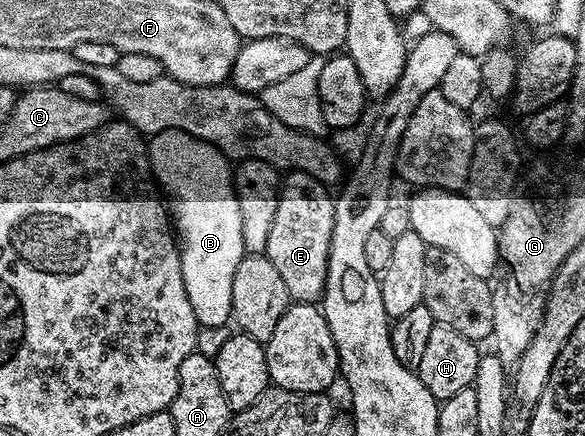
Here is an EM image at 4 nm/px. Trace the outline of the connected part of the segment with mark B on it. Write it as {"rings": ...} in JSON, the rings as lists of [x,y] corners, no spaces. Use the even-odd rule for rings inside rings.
{"rings":[[[162,131],[151,136],[150,162],[152,174],[170,208],[180,248],[182,281],[186,283],[186,297],[190,297],[196,322],[201,328],[227,324],[232,317],[230,289],[234,289],[234,269],[238,269],[238,261],[246,254],[242,245],[242,215],[238,213],[234,175],[230,167],[228,171],[229,160],[203,139],[196,139],[184,131]]]}

